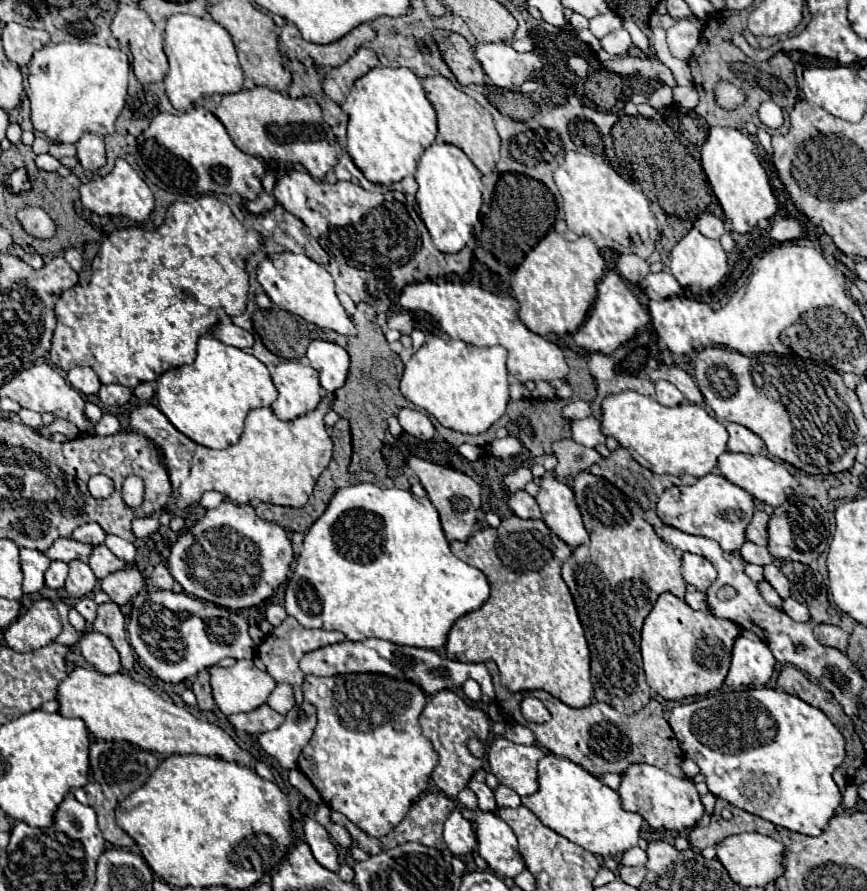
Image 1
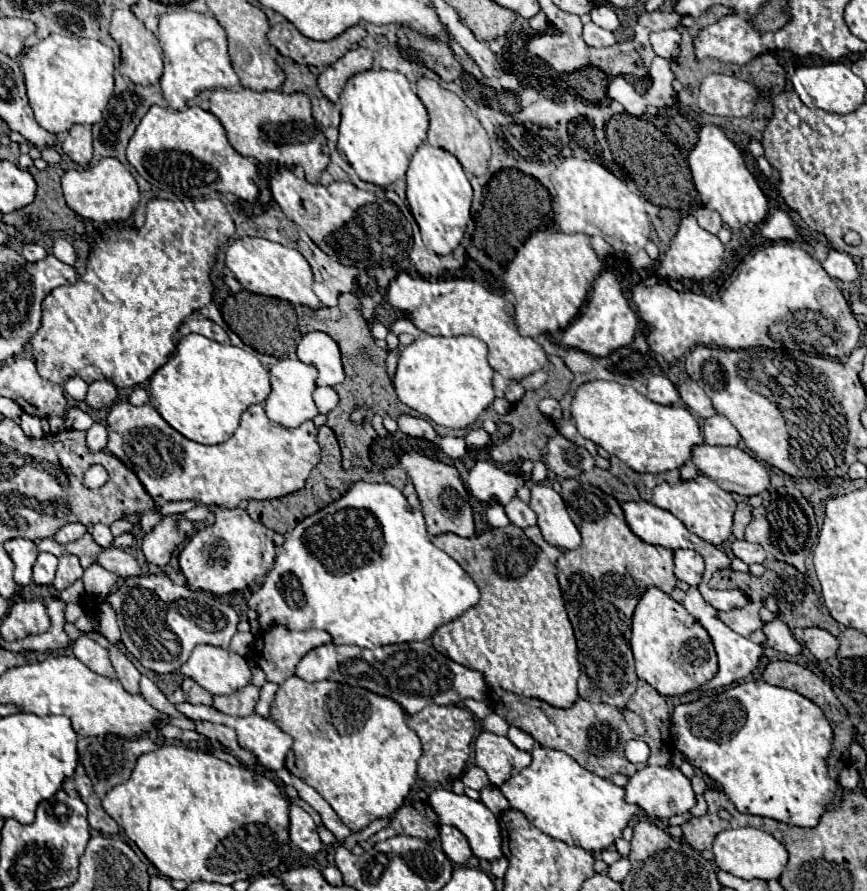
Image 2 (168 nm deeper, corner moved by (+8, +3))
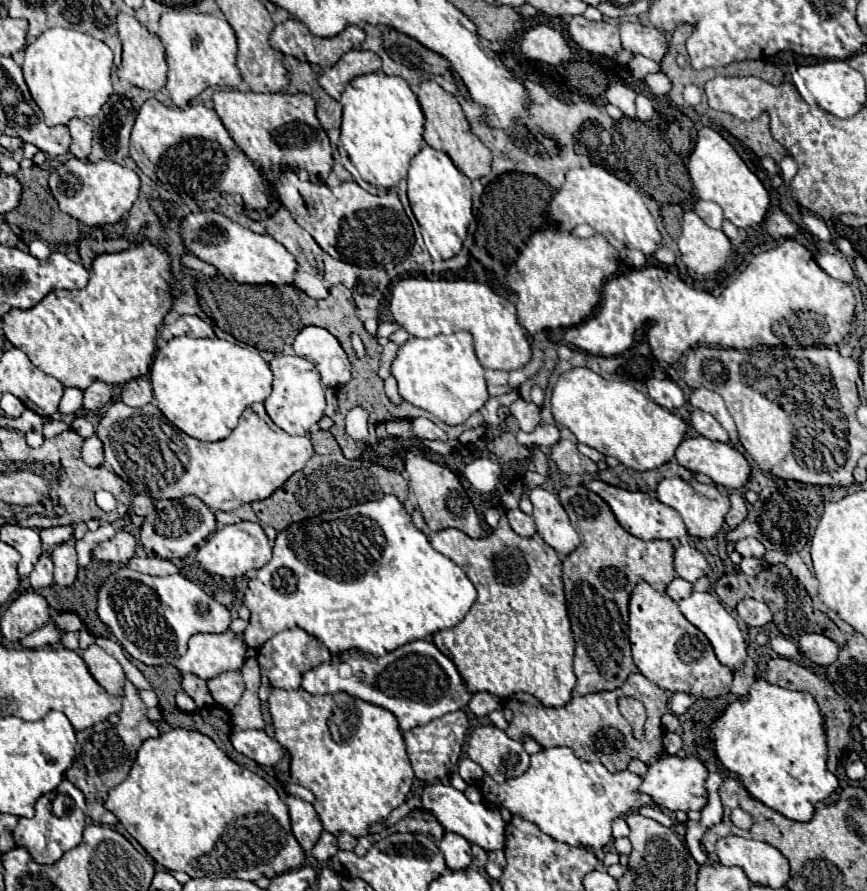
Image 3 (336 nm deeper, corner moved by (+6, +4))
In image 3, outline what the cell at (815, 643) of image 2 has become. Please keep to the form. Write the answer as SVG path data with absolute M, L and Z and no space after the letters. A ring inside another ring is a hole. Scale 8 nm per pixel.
M807 633L801 637L799 641L799 647L801 651L817 665L831 665L835 659L837 659L837 653L839 653L839 645L835 641L831 641L829 637L825 635L819 635L819 633Z

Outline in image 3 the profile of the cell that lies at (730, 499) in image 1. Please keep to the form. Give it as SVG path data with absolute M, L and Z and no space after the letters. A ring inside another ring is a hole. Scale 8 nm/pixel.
M671 477L671 479L663 479L657 485L657 499L669 507L673 507L685 521L685 527L689 531L691 537L697 539L711 539L715 537L723 523L725 523L725 515L729 513L729 497L723 495L717 485L703 485L699 481L683 481L679 477Z

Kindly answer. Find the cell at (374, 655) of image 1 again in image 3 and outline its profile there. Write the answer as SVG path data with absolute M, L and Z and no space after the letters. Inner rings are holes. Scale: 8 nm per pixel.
M411 641L383 657L367 657L359 651L335 655L335 659L321 663L303 675L303 689L309 693L345 691L353 697L389 709L397 719L401 731L425 725L445 713L457 711L469 703L469 689L457 667L431 641ZM341 669L345 673L341 673ZM441 681L441 691L439 691Z

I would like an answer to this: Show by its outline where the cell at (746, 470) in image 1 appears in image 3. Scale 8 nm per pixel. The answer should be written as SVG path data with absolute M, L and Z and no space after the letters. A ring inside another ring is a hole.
M687 437L675 453L679 465L687 467L693 473L703 473L709 475L713 479L715 485L721 485L725 489L741 489L749 483L749 475L751 475L751 467L745 459L745 455L741 451L737 451L733 445L727 443L719 443L719 441L709 441L705 437Z

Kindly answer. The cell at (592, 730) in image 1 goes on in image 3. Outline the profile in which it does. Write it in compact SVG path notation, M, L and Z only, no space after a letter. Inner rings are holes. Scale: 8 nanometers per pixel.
M631 673L621 689L617 691L601 691L593 695L573 697L565 707L551 709L543 707L533 695L529 693L513 693L503 701L503 707L513 711L513 721L507 727L507 735L511 739L521 741L523 737L535 739L539 745L547 747L569 747L573 753L583 761L599 761L603 763L611 773L625 771L627 763L631 759L641 759L645 765L657 763L663 755L663 727L661 717L669 711L667 709L667 693L659 689L655 683L651 683L641 673ZM619 697L633 697L639 699L647 709L647 721L645 721L645 737L637 741L633 737L631 725L623 721L623 715L619 713L617 701Z

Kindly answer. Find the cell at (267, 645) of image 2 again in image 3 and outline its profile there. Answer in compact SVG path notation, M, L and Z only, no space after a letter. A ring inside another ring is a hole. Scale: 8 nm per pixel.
M287 629L287 631L281 631L277 635L273 635L259 651L259 665L261 665L261 675L267 675L271 685L273 687L279 687L279 689L297 689L301 685L301 675L323 663L323 661L329 661L331 659L331 653L323 647L323 643L309 635L307 631L301 631L301 629Z

